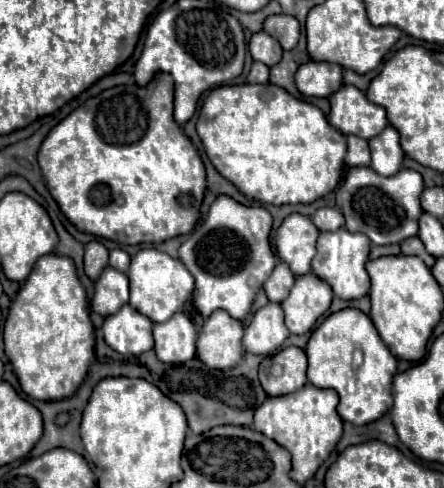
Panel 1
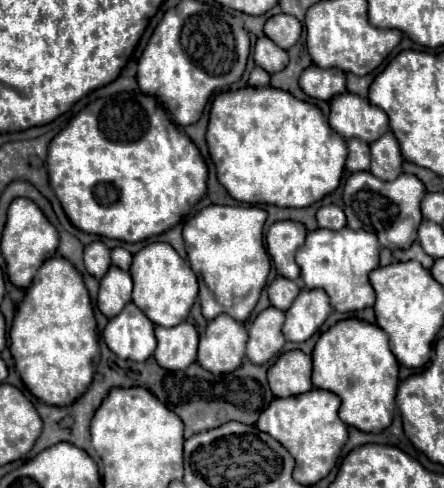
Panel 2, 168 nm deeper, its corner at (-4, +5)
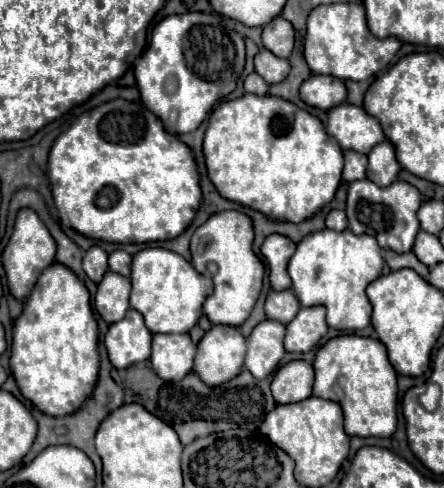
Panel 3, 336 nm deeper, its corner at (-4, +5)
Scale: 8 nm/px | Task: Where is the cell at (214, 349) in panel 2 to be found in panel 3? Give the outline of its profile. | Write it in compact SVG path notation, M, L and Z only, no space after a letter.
M212 326L198 342L194 372L206 384L224 384L242 370L246 356L246 338L234 326Z

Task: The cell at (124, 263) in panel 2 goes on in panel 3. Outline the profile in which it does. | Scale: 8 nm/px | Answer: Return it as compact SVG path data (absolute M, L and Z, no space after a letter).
M114 250L108 258L108 264L110 264L110 270L112 272L118 272L122 276L130 276L130 262L132 262L132 256L124 250Z

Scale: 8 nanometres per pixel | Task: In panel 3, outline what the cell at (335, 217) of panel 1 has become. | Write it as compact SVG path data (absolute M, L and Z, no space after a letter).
M330 210L326 216L326 228L330 230L344 230L348 226L346 214L342 210Z

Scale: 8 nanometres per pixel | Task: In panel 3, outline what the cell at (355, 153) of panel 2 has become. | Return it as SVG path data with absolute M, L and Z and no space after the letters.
M346 150L344 158L346 158L346 164L344 164L344 170L342 170L342 180L352 182L352 180L366 178L366 166L368 166L368 156L366 154Z

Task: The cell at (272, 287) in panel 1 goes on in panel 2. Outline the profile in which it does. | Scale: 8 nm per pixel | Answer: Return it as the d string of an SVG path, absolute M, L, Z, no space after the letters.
M278 276L270 286L268 286L268 298L270 304L274 308L280 308L282 312L286 312L292 306L292 300L298 296L300 286L288 278Z

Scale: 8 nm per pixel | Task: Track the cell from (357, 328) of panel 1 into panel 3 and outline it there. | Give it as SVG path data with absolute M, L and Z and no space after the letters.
M358 334L336 336L316 352L314 372L314 396L334 400L342 406L348 436L386 438L396 430L396 370L380 340Z

